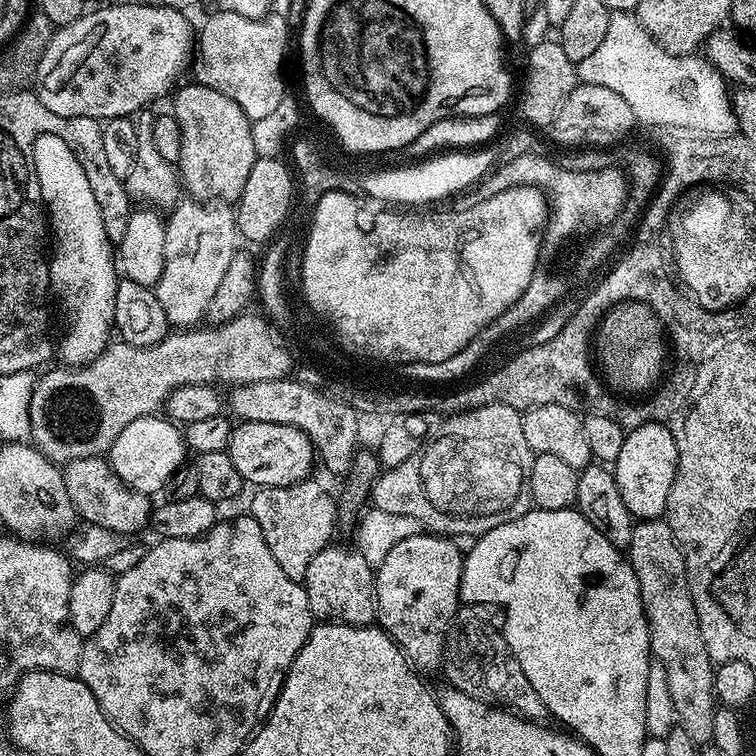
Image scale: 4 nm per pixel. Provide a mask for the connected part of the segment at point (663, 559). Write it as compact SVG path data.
M667 519L636 520L632 525L632 537L626 549L628 561L632 563L634 574L638 578L638 590L642 594L642 606L648 623L652 656L666 670L666 683L670 685L670 698L674 701L674 710L679 727L694 738L697 746L711 741L714 730L714 714L718 707L714 686L714 665L710 654L706 654L706 642L702 642L702 626L698 626L698 614L694 610L694 598L688 585L688 571L682 550L670 530Z

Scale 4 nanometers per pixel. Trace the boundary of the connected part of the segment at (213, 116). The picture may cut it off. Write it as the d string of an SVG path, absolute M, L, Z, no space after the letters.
M195 82L177 87L176 101L171 111L178 126L182 126L182 154L178 161L178 175L183 188L191 199L205 202L235 202L250 178L250 170L258 159L254 150L252 121L226 94L210 90Z

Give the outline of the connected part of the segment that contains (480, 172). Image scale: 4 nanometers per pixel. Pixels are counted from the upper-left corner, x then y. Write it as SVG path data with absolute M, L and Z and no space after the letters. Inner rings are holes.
M470 148L467 150L448 150L441 153L441 157L426 166L411 167L404 170L400 177L383 178L380 176L366 176L362 178L364 188L368 190L368 198L382 200L384 202L398 202L397 205L409 206L408 204L426 204L436 202L449 196L459 195L471 187L475 187L481 180L485 179L494 168L492 160L498 160L498 151L487 152L484 148Z

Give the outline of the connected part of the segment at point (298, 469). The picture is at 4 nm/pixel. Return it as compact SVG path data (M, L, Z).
M278 422L237 423L228 437L226 449L230 462L242 474L245 485L256 488L277 488L290 486L300 480L309 479L312 463L318 460L318 453L312 440L294 426L282 426Z

